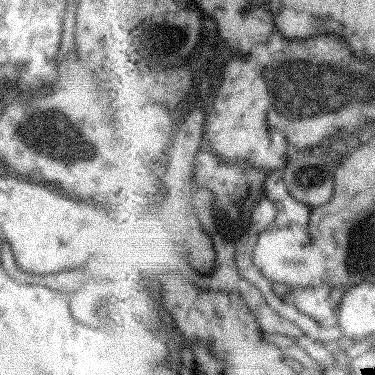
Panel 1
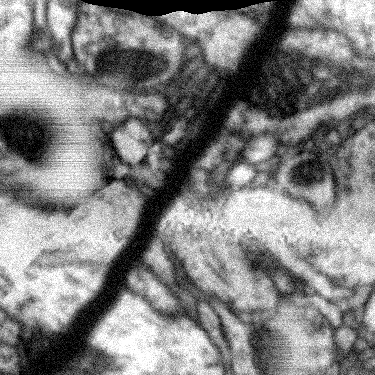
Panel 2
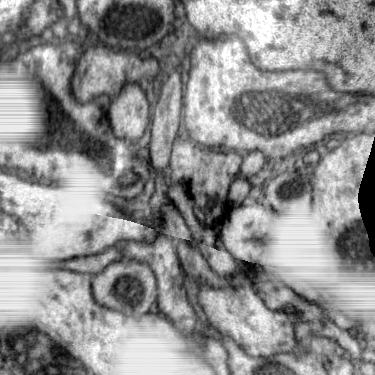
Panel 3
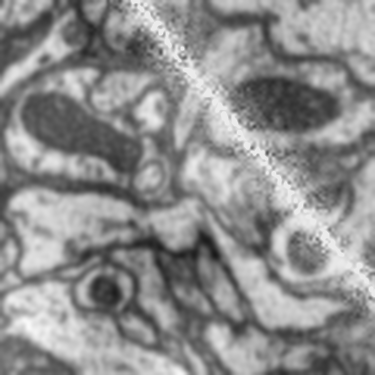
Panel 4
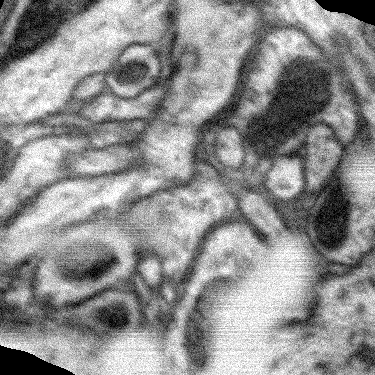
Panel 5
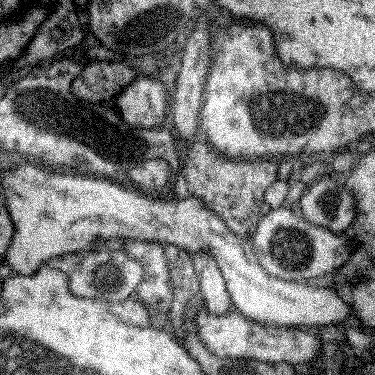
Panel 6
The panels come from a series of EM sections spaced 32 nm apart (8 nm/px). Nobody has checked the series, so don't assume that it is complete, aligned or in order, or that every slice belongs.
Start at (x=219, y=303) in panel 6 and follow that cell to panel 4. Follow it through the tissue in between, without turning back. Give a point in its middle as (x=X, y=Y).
(x=216, y=283)

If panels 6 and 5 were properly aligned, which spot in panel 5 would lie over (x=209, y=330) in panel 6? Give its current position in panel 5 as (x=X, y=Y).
(x=49, y=148)

